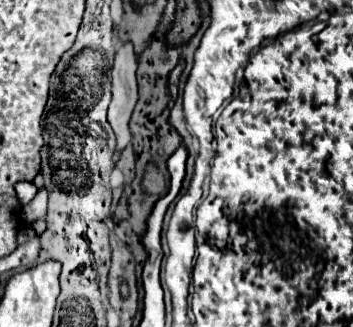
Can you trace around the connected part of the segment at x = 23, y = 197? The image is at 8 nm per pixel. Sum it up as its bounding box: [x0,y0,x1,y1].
[16,181,38,207]

